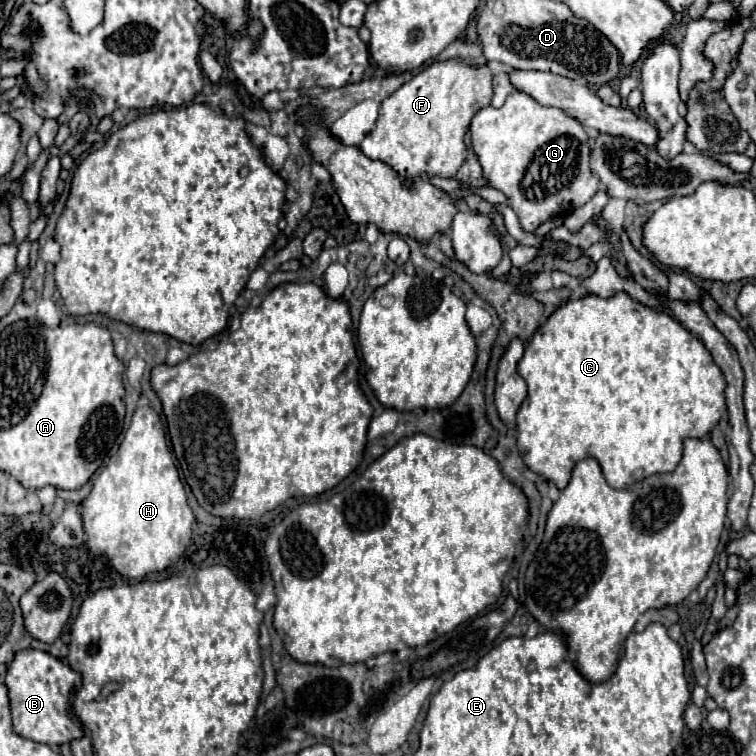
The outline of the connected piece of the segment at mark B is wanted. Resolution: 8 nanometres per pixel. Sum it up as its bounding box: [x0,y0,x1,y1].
[5,649,83,745]

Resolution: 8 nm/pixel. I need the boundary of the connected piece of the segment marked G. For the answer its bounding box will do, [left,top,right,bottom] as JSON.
[471,91,599,233]

